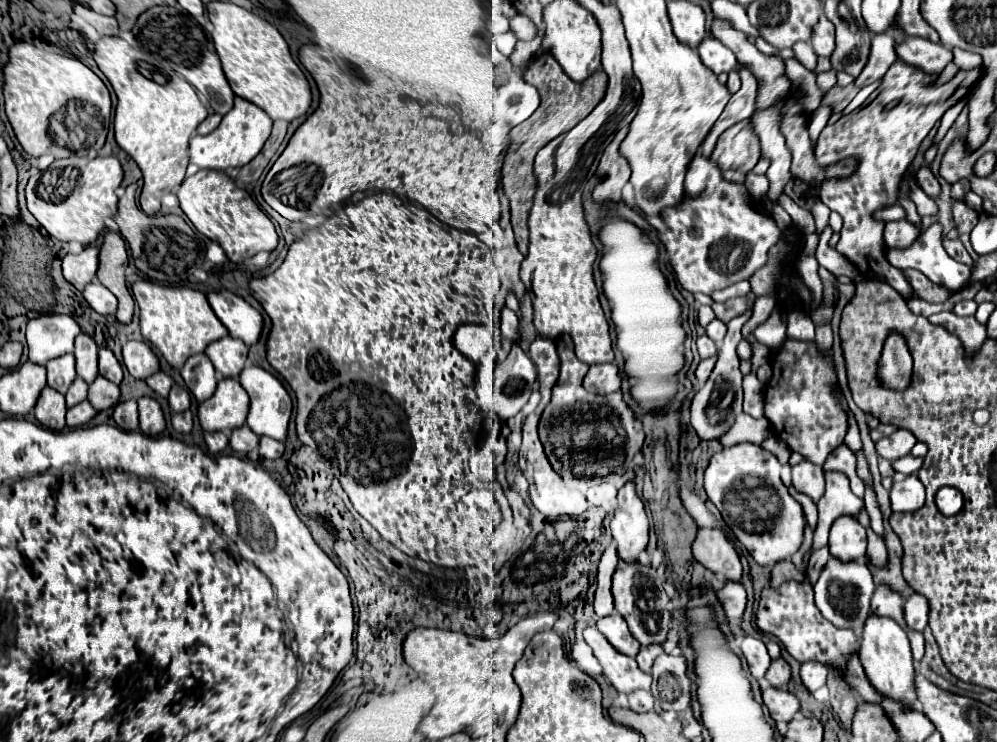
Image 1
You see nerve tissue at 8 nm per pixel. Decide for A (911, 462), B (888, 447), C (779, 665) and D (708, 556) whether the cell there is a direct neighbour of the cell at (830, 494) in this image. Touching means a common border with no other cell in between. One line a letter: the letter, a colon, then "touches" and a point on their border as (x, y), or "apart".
A: apart
B: apart
C: apart
D: apart

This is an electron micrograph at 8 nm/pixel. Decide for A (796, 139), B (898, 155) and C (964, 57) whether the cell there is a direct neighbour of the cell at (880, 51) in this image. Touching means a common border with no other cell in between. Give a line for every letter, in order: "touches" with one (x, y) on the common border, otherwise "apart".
A: apart
B: touches (889, 69)
C: apart

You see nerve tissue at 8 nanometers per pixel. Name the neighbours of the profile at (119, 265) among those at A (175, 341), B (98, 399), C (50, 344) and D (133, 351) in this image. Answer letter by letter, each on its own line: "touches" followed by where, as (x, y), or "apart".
A: touches (132, 296)
B: apart
C: apart
D: apart

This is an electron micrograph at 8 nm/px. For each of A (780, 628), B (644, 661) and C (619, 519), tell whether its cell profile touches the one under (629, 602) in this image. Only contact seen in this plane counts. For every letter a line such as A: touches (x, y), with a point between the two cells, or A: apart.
A: apart
B: touches (651, 645)
C: touches (627, 563)

